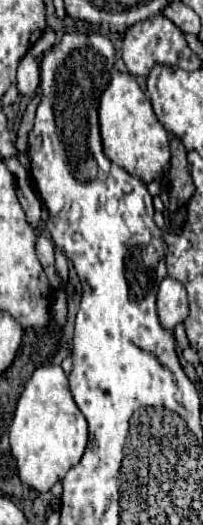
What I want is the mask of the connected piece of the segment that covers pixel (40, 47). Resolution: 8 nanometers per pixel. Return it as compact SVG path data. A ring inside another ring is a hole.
M45 32L45 34L35 42L35 46L31 48L31 52L33 52L33 56L39 56L39 54L43 54L45 50L49 50L53 44L55 44L55 34L53 34L53 32Z

